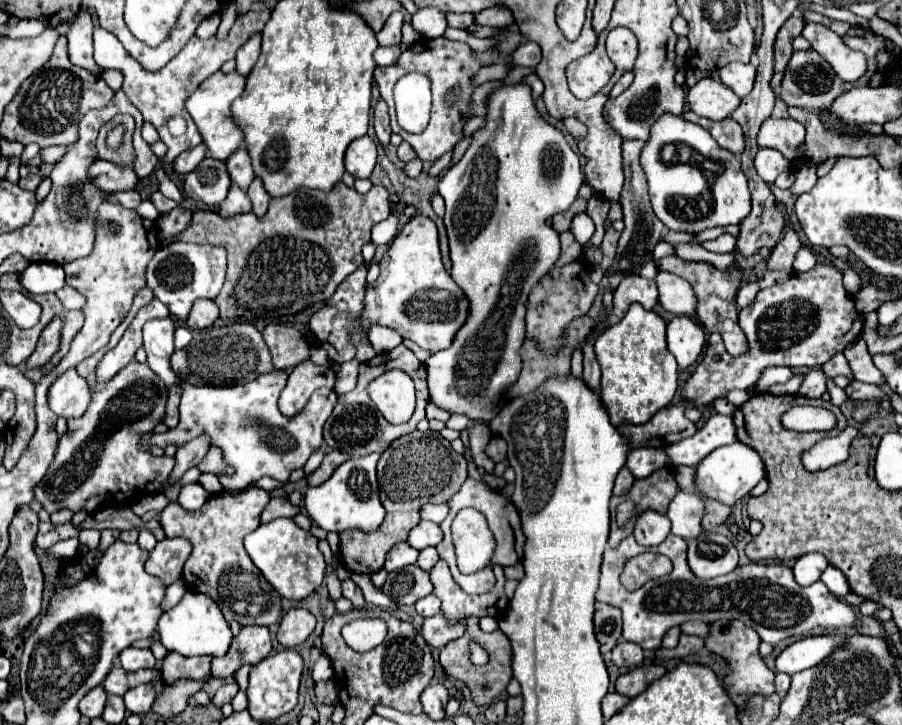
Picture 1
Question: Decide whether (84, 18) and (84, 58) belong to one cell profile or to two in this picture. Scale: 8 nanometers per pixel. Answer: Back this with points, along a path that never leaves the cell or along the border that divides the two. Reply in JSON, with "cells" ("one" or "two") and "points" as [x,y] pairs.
{"cells":"one","points":[[80,60]]}

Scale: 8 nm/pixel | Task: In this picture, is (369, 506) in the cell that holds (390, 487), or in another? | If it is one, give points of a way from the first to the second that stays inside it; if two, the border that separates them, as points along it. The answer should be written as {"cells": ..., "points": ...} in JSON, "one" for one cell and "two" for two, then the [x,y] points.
{"cells":"two","points":[[339,534],[348,530],[359,530],[365,533],[377,531],[385,520],[386,509],[380,500],[376,472],[376,464],[380,459],[380,454]]}

